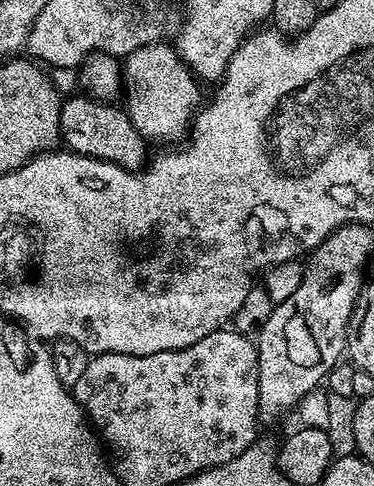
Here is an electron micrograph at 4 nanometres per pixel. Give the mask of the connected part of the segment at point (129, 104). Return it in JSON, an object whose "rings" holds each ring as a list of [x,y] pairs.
{"rings":[[[161,40],[141,45],[124,58],[124,110],[132,126],[146,139],[165,139],[168,134],[174,133],[174,129],[184,129],[184,123],[190,125],[203,100],[194,74],[182,62],[175,46],[166,44],[170,43]]]}

